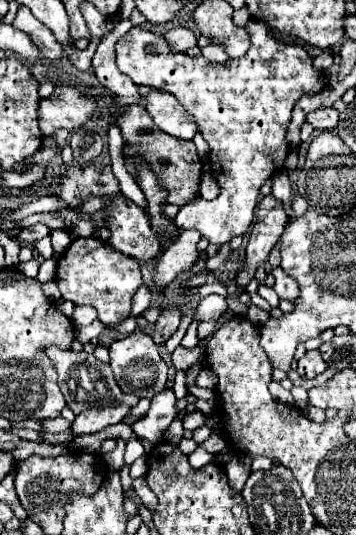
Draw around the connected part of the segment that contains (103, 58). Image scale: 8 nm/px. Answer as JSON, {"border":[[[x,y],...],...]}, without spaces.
{"border":[[[121,20],[111,32],[107,32],[101,38],[95,50],[95,56],[93,56],[93,72],[97,74],[101,86],[105,86],[111,92],[111,96],[115,98],[115,102],[121,106],[135,104],[141,98],[131,78],[125,76],[115,64],[115,44],[131,26],[133,24],[129,20]]]}

